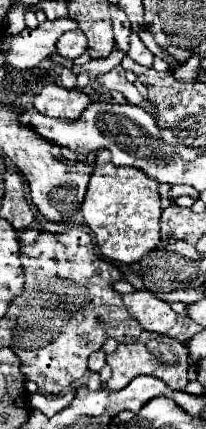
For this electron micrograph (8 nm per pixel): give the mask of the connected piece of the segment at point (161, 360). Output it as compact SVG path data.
M141 332L139 338L135 338L131 344L119 344L119 348L111 354L107 354L107 364L111 366L113 374L107 382L109 390L121 390L125 388L135 376L139 374L151 374L155 378L161 378L167 386L171 386L173 390L183 390L187 386L187 368L189 368L189 356L187 356L187 348L185 344L169 338L169 336L161 336L155 332Z

